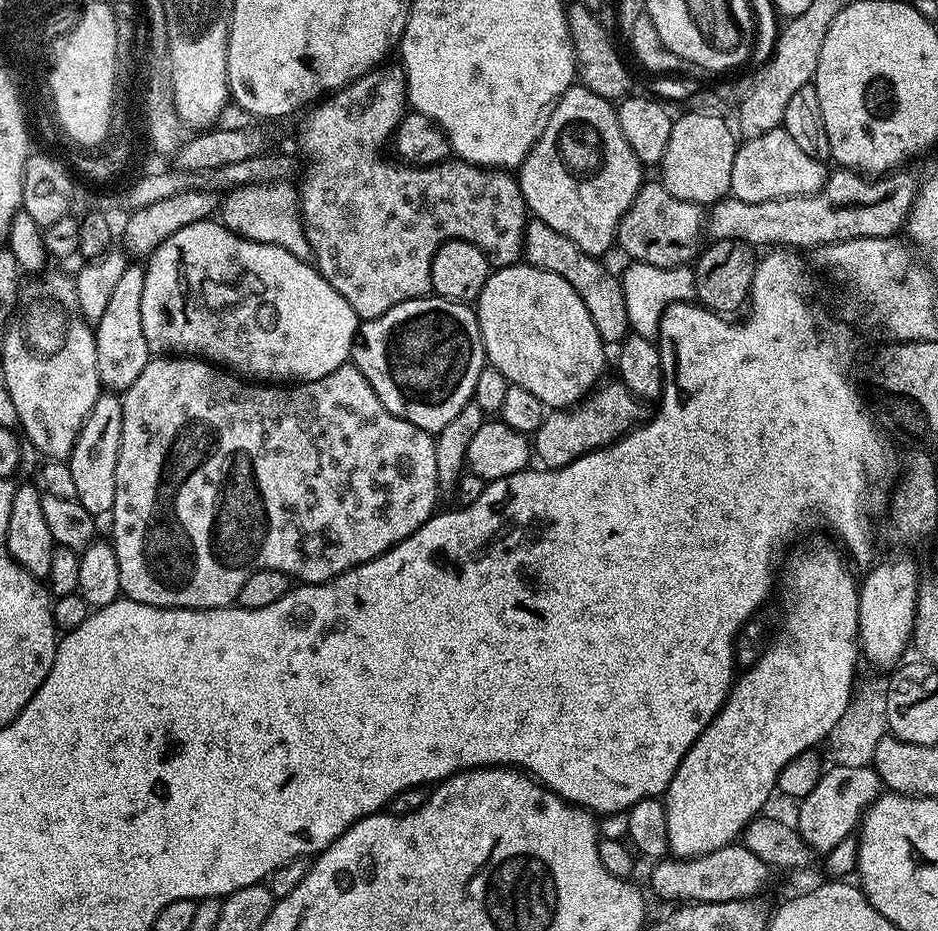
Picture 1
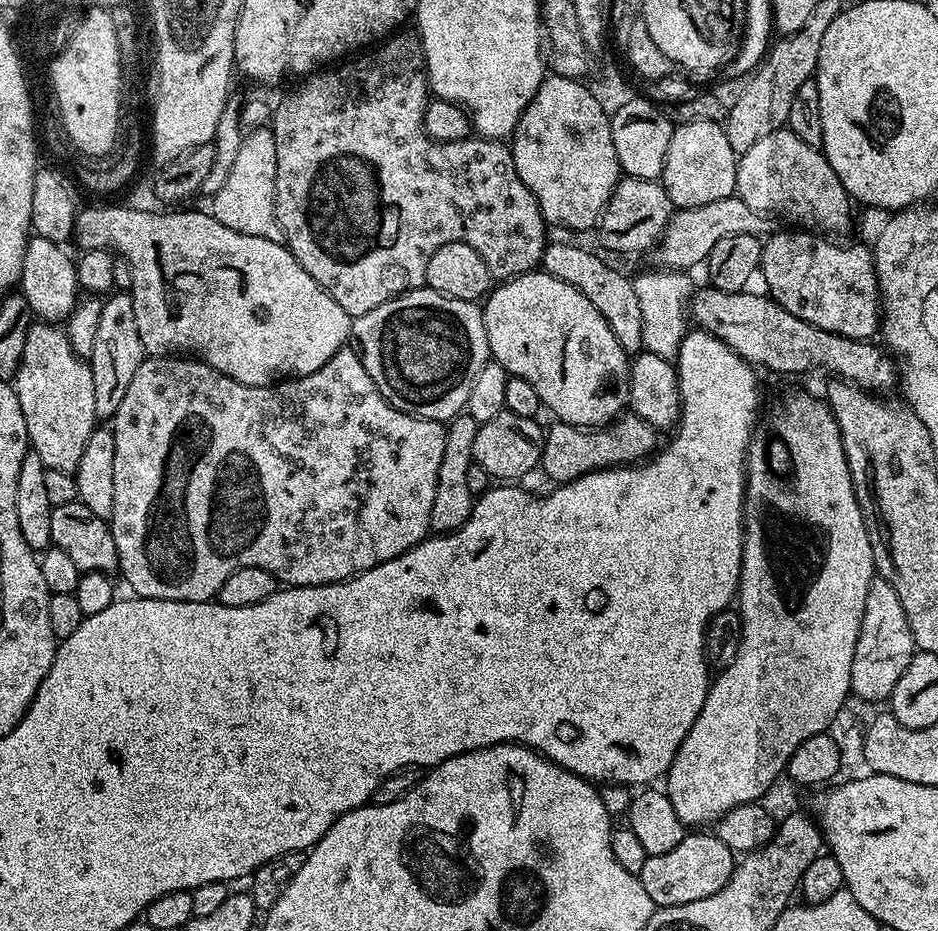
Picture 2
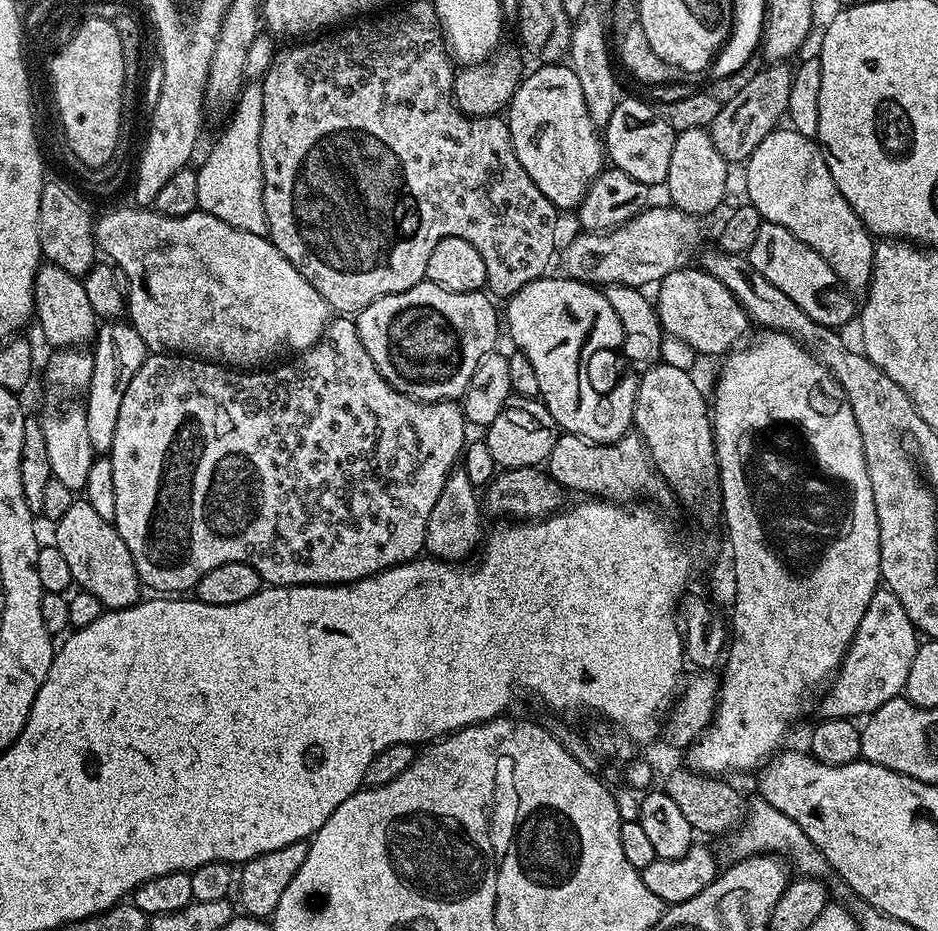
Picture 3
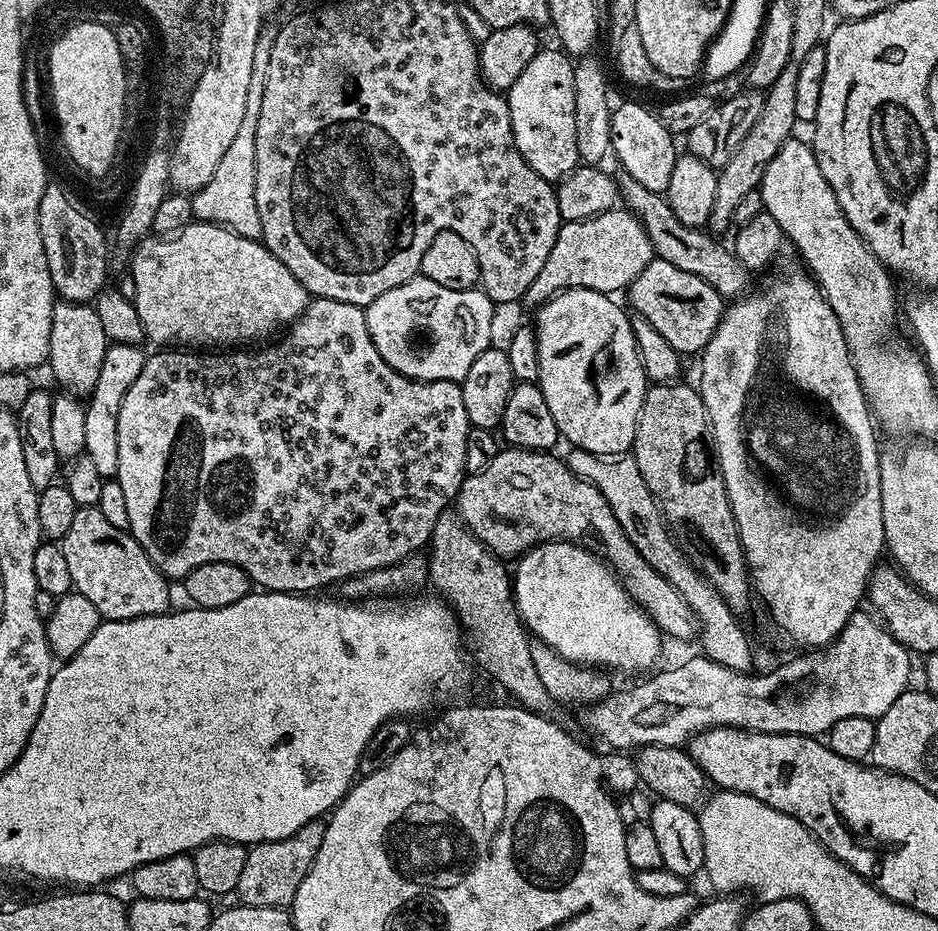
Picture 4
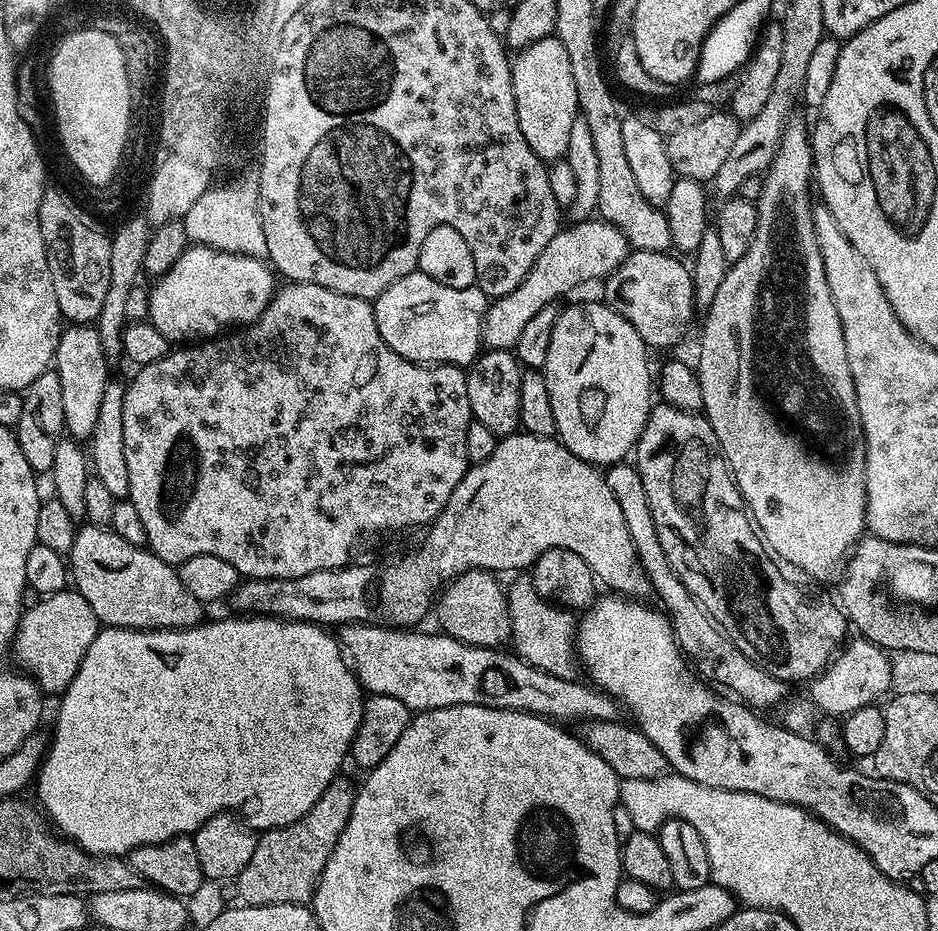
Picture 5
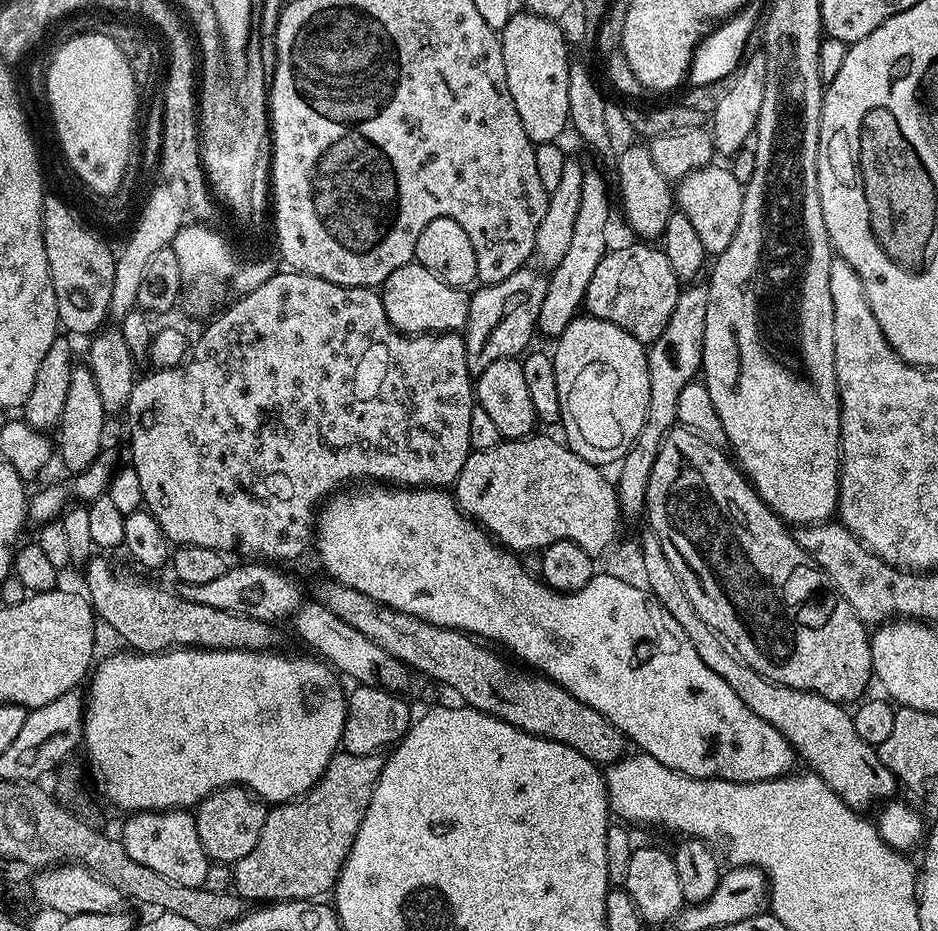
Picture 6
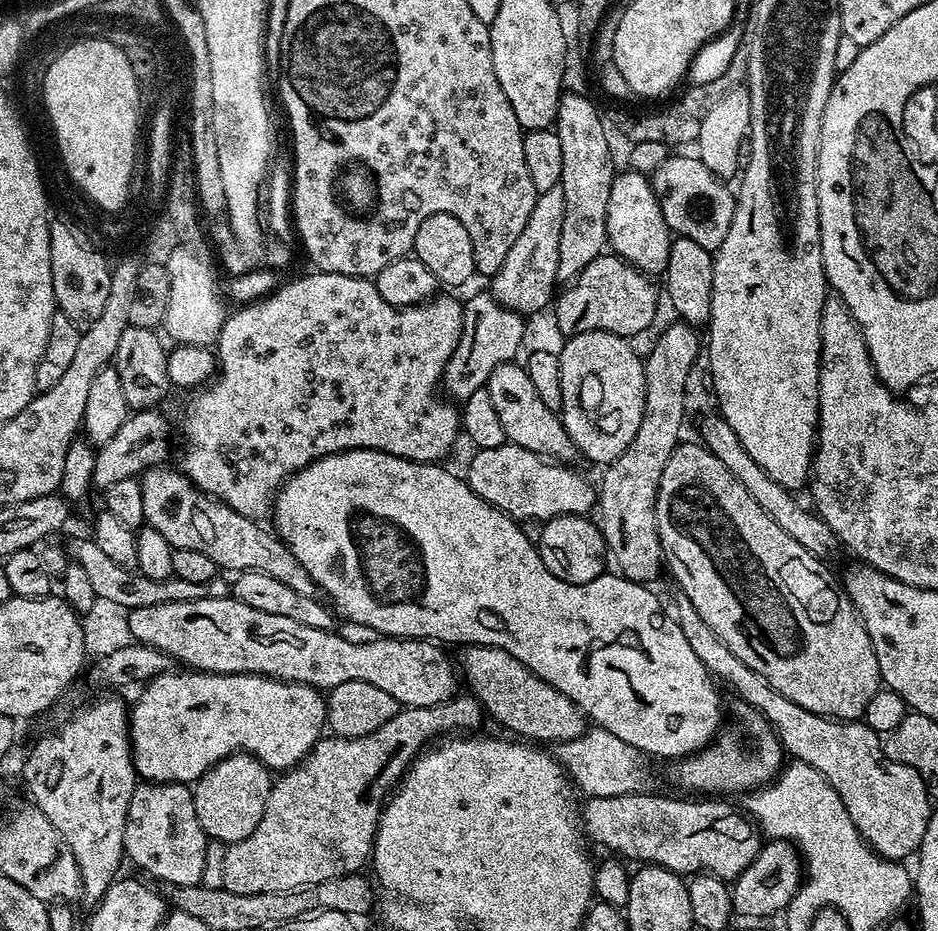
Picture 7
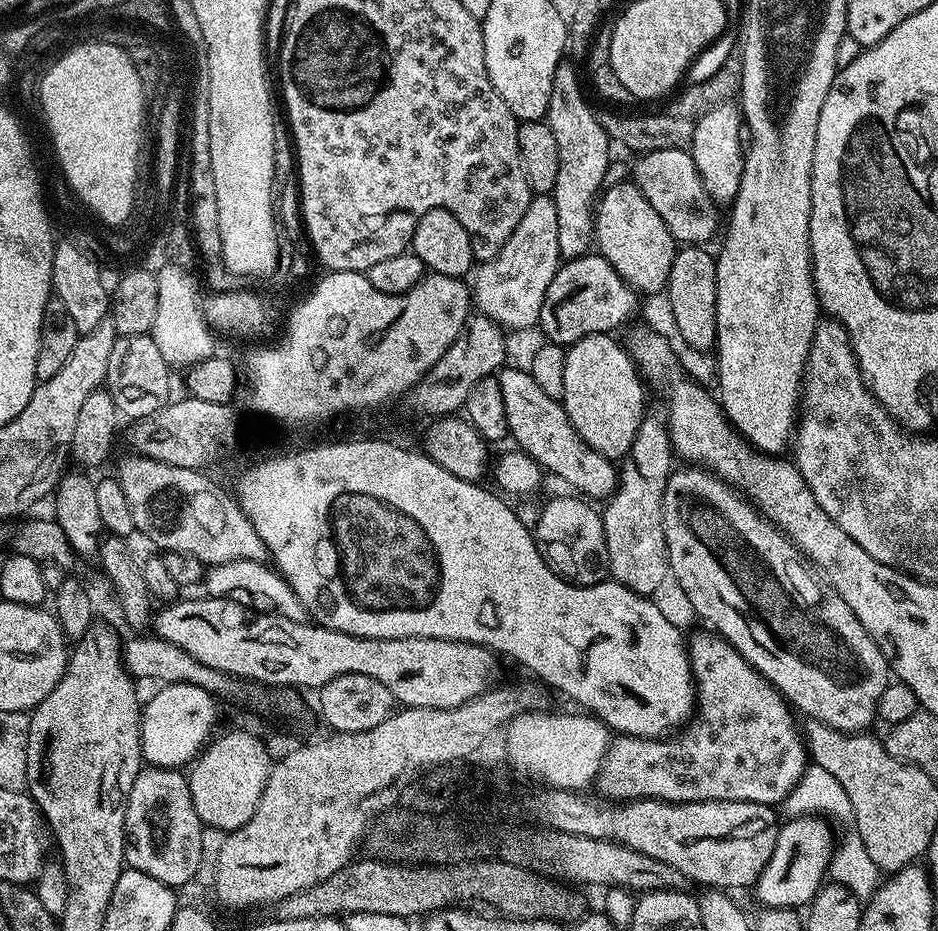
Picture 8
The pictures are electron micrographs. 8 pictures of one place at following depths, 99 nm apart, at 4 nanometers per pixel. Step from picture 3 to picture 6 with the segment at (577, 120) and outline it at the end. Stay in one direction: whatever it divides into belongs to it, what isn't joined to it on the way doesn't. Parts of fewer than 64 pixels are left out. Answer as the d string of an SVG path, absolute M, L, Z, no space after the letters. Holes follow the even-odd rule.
M527 10L513 11L510 22L499 29L502 58L506 62L506 82L510 86L510 98L514 98L514 110L526 126L526 134L533 144L551 144L559 141L564 127L569 127L568 103L568 44L564 41L561 25L546 17L535 16Z

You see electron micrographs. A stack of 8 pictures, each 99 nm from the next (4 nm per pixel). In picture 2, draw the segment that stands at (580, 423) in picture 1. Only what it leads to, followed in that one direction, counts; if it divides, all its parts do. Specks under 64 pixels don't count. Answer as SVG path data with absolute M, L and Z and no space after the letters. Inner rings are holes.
M621 414L610 424L605 424L598 428L575 428L573 424L553 423L553 428L547 429L544 438L544 449L540 455L539 467L544 468L544 472L550 479L556 480L557 485L569 484L572 480L577 480L579 476L584 476L588 472L601 472L604 468L619 468L621 466L632 466L645 458L651 457L657 451L656 444L657 429L650 426L641 416L635 414Z

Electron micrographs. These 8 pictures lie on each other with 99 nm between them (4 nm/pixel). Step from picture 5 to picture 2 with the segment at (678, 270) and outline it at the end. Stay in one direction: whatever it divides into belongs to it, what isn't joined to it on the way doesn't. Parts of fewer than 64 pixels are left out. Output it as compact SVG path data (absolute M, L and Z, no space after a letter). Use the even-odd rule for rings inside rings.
M711 286L697 287L690 301L690 316L696 319L697 329L717 336L730 350L734 350L743 360L753 366L765 364L776 372L808 372L811 368L825 368L832 372L833 377L847 380L857 388L865 390L884 390L880 388L897 387L898 368L893 357L883 347L866 340L851 340L833 332L822 330L818 326L810 326L810 322L802 322L802 318L794 318L781 304L776 303L771 296L745 290L743 292L727 292Z

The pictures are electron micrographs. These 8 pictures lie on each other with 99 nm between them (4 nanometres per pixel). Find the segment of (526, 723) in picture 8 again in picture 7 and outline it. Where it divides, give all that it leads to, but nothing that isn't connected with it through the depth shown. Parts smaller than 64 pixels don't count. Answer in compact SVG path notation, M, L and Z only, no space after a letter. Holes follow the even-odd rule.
M589 727L578 738L559 745L558 759L568 773L571 783L579 791L581 788L585 797L629 796L647 789L649 761L645 753L622 742L622 738L614 738L614 734L610 734L605 728Z

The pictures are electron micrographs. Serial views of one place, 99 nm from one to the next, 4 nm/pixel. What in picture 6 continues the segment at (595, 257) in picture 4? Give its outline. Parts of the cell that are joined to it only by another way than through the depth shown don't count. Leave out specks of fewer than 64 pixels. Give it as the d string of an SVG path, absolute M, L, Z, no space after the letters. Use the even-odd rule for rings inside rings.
M525 266L502 282L475 289L476 296L474 292L468 305L468 322L462 332L469 372L476 366L482 370L482 366L490 366L499 360L511 360L529 351L528 343L532 340L532 332L534 336L537 331L536 319L542 310L542 298L546 298L547 285L543 271Z

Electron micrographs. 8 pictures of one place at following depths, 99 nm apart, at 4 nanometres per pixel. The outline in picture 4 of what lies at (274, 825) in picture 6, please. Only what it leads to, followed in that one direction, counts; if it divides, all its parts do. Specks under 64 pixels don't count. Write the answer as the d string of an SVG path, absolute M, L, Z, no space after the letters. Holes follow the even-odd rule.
M312 820L302 826L302 830L290 834L290 838L251 845L248 848L246 867L238 878L235 890L235 895L240 896L239 903L250 908L287 909L294 894L298 894L298 886L302 886L302 878L306 878L318 854L318 846L322 846L323 837L324 824L320 820Z

